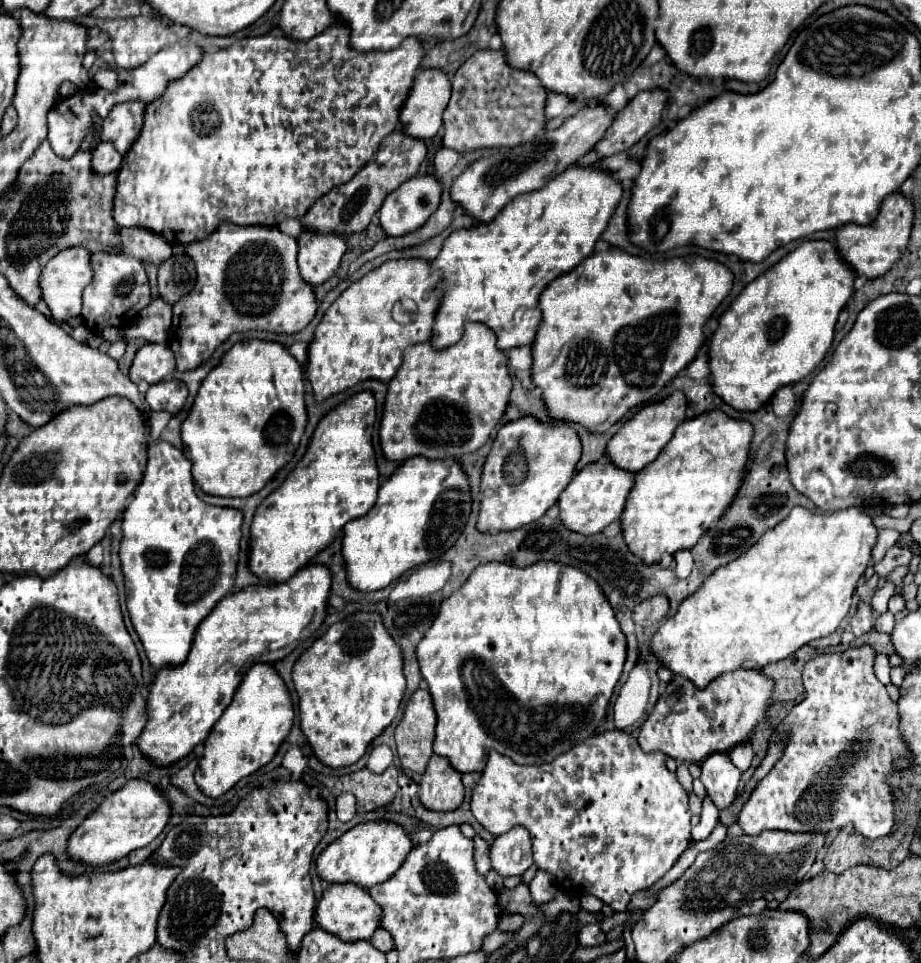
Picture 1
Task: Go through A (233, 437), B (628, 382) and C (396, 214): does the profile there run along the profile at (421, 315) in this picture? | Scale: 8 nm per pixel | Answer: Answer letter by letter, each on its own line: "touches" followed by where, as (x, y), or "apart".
A: touches (303, 375)
B: apart
C: apart

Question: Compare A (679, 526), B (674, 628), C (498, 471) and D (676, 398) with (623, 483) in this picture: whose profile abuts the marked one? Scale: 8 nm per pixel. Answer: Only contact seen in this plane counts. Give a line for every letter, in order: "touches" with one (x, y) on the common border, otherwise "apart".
A: touches (627, 497)
B: apart
C: touches (565, 487)
D: touches (618, 466)

